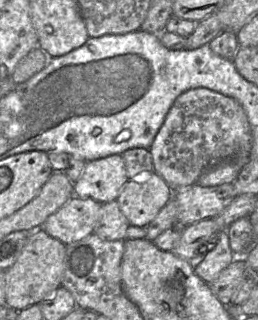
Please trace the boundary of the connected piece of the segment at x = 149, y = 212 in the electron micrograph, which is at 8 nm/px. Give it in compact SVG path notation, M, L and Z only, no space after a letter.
M153 170L127 181L115 202L130 225L146 227L173 195L169 184Z

